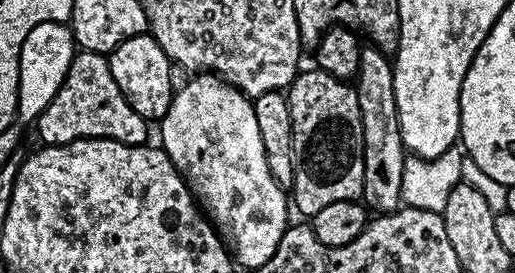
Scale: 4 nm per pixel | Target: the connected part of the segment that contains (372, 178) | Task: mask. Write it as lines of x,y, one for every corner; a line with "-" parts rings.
374,46
361,47
359,73
353,78
357,102
361,106
363,127
363,195
362,203
379,214
394,212
403,199
401,178
409,153
403,147
401,122
397,118
397,94
393,94
395,65
392,57

